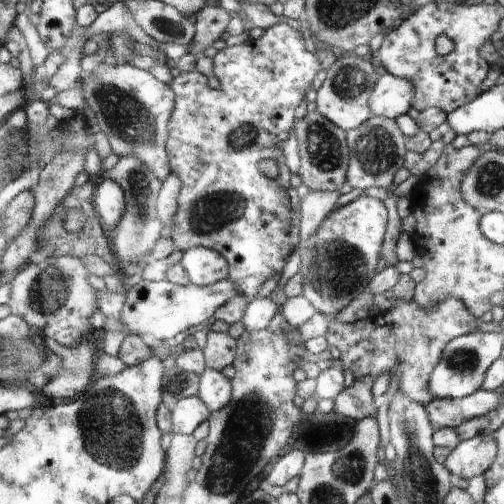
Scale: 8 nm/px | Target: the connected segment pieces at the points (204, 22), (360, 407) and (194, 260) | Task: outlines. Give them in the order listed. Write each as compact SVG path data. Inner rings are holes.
M209 5L199 12L195 23L197 35L189 47L189 53L194 56L202 57L208 47L214 46L214 42L220 40L232 22L235 14L214 5Z
M368 377L349 381L340 397L335 398L333 412L356 421L368 416L376 417L377 407L370 394L374 382L375 378Z
M192 248L180 261L195 285L210 286L231 278L228 259L211 248Z

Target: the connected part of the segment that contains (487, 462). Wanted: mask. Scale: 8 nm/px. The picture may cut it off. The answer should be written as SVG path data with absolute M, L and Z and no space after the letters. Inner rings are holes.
M493 434L461 440L447 456L444 465L455 479L483 475L496 458L498 449Z

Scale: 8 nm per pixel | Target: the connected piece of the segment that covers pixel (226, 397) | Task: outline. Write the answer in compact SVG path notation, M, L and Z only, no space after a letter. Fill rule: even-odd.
M207 367L202 375L200 396L208 404L211 412L226 408L232 402L233 394L233 379L228 378L222 370Z

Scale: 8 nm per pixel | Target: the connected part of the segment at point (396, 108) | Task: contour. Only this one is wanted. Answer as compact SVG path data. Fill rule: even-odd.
M383 70L379 81L371 91L371 114L397 119L412 108L412 100L414 100L414 84Z

